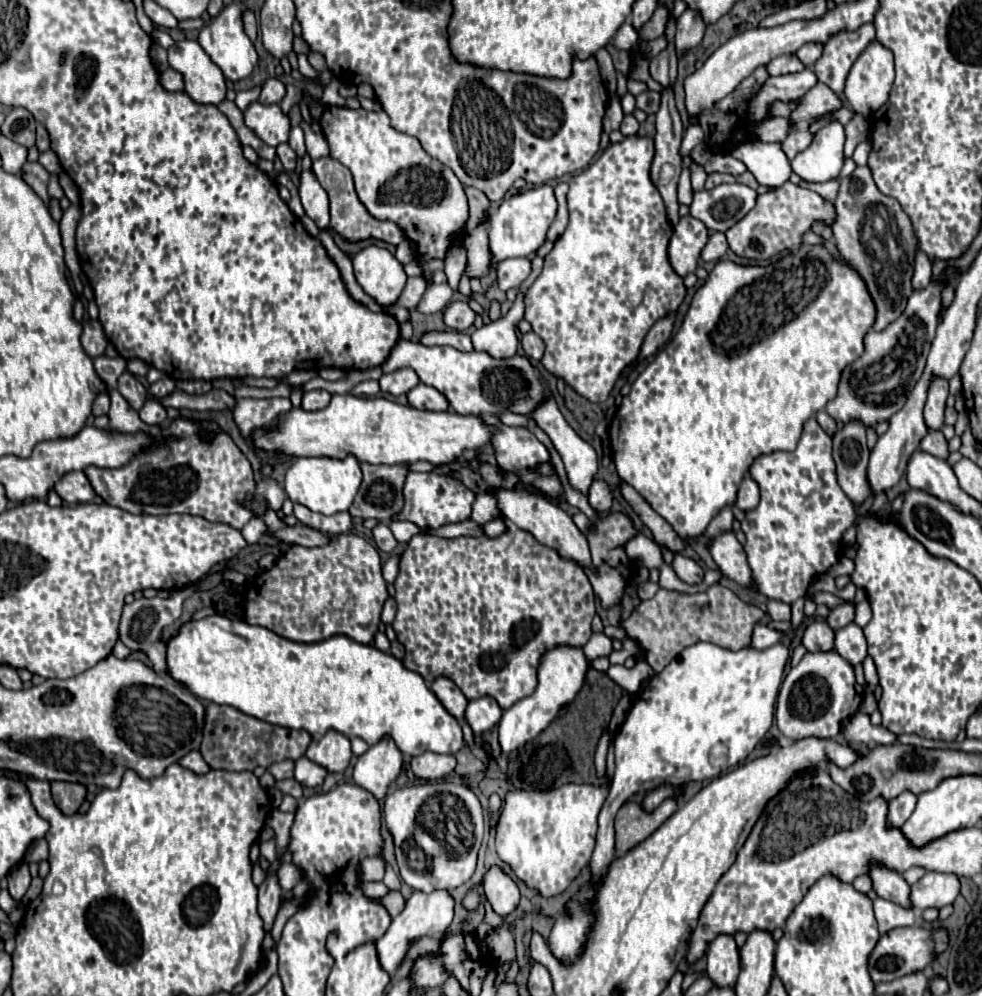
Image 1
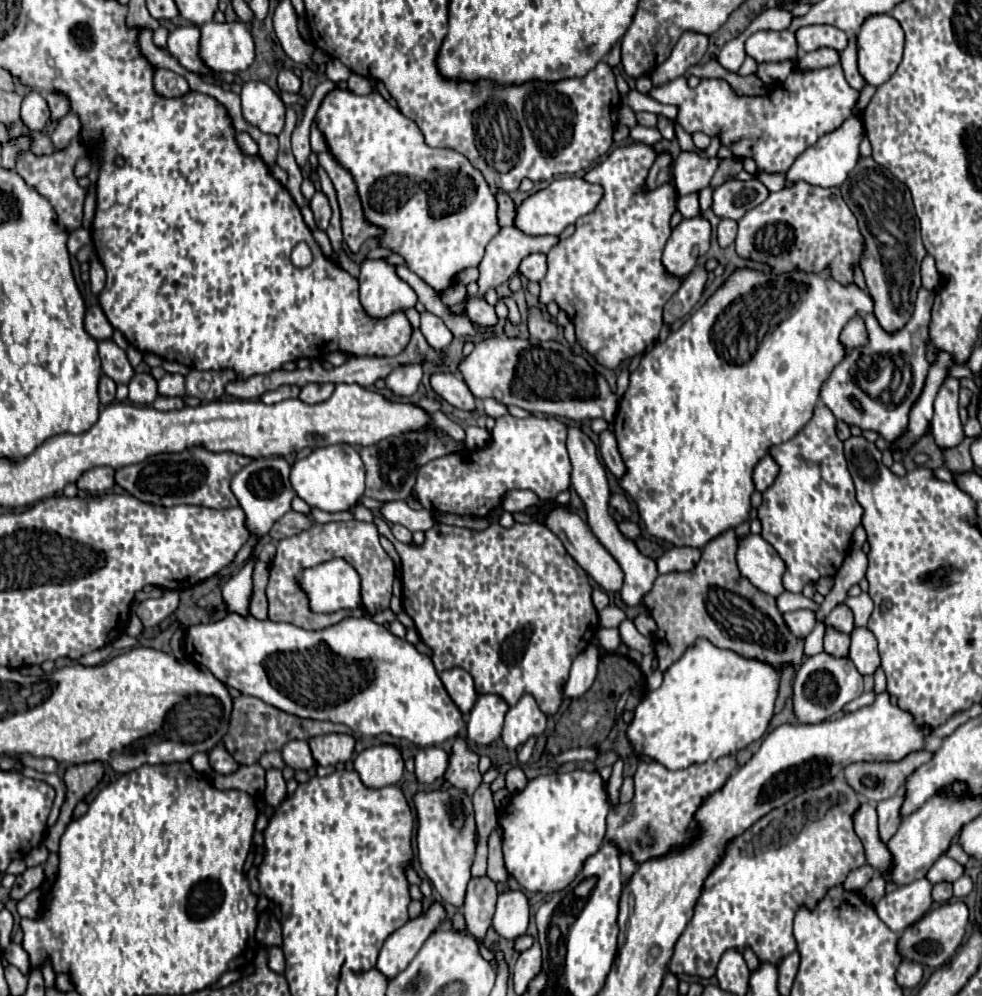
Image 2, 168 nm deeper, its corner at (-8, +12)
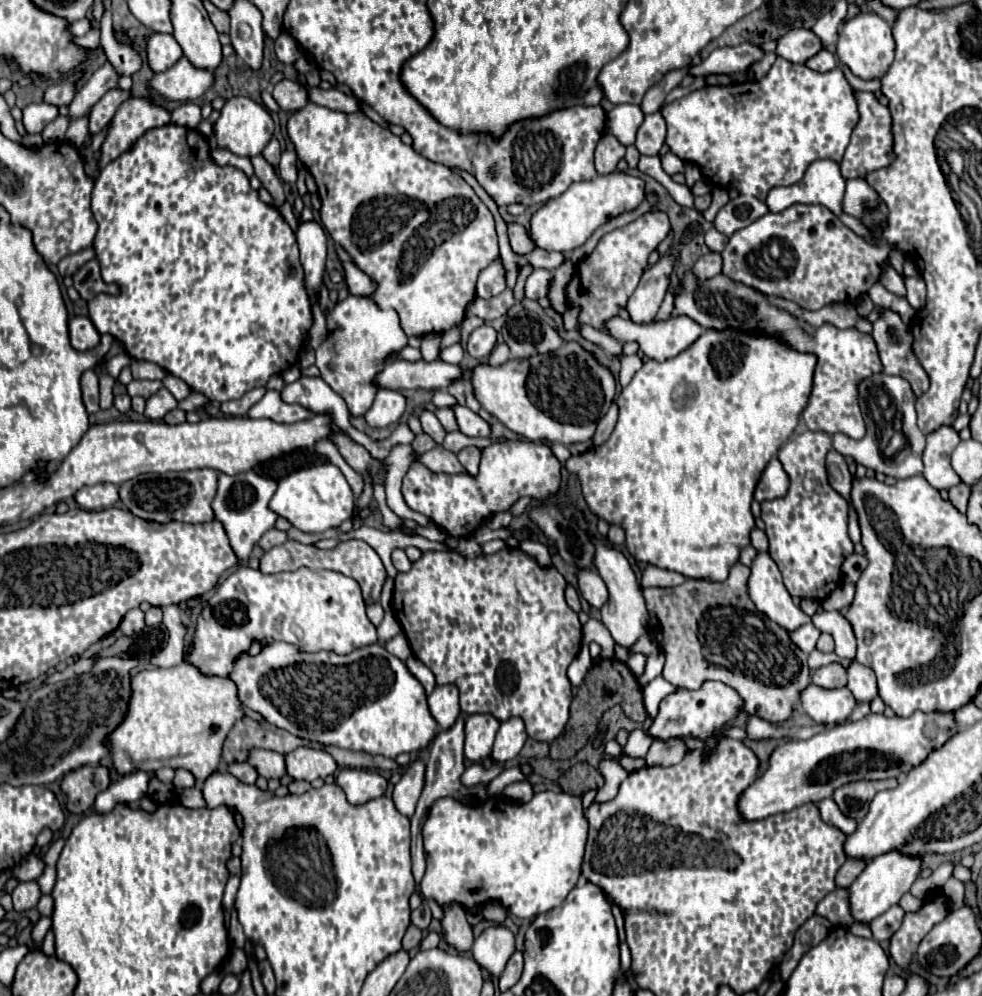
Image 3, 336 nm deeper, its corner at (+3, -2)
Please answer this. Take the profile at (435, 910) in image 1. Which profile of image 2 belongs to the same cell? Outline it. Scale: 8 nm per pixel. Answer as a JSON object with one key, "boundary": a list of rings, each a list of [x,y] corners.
{"boundary":[[[436,902],[420,918],[410,920],[406,926],[390,934],[380,950],[376,968],[388,980],[396,978],[396,974],[400,974],[412,962],[414,954],[418,954],[426,938],[440,926],[444,916],[446,916],[444,908]]]}

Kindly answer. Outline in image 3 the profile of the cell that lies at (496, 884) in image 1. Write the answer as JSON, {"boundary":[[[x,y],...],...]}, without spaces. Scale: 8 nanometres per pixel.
{"boundary":[[[491,924],[475,938],[471,952],[481,968],[499,976],[515,952],[515,936],[505,924]]]}

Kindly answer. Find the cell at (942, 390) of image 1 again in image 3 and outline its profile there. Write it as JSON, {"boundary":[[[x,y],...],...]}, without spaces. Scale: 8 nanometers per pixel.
{"boundary":[[[939,426],[927,436],[927,446],[923,452],[923,476],[937,490],[949,490],[961,482],[951,468],[951,452],[957,444],[959,434],[951,426]]]}

